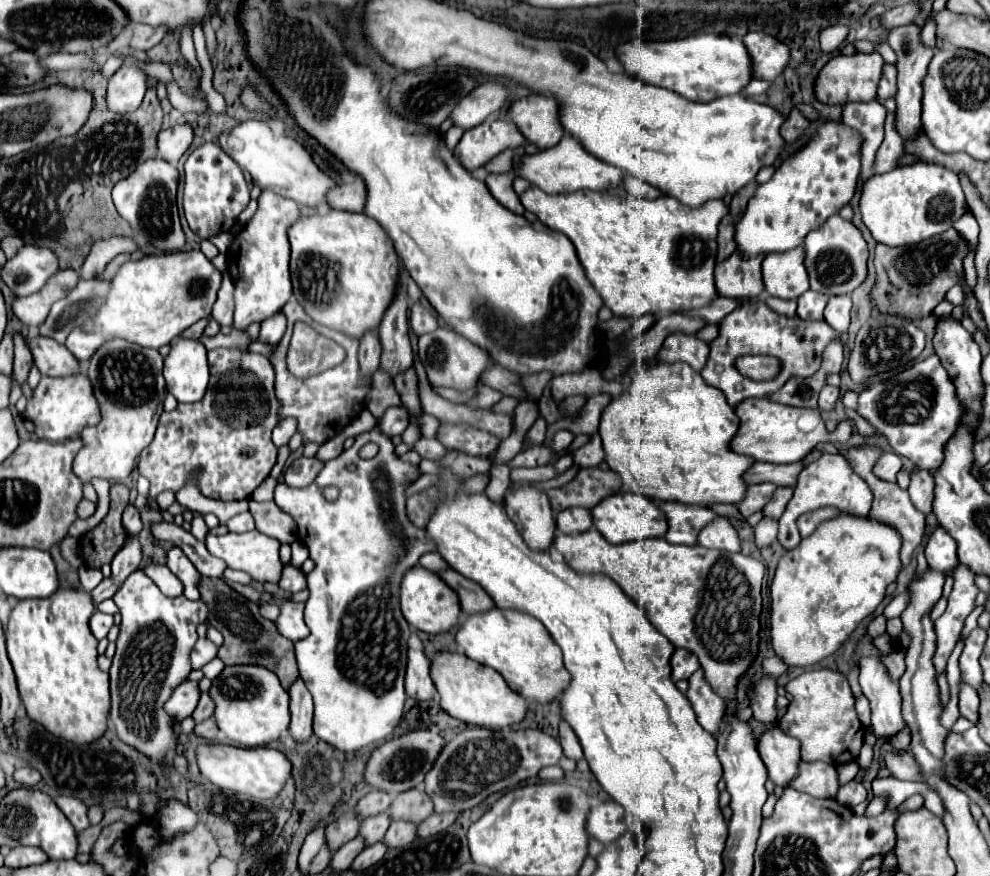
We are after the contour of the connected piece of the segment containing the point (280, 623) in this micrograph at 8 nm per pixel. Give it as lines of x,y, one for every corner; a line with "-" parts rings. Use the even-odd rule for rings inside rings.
286,601
280,605
280,617
276,619
276,629
286,635
292,643
308,637
308,627
304,623
304,603

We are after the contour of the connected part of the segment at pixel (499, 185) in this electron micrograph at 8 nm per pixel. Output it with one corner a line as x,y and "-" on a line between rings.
490,173
490,175
486,177
486,185
488,185
490,193
494,195
494,199
496,199
498,203
502,203
506,209
510,209
510,211
516,213
516,215
522,215
522,213
524,213
524,207
522,207
518,195
516,195
514,189
512,189
512,179
514,179
512,173
504,173
504,175
494,175
494,173

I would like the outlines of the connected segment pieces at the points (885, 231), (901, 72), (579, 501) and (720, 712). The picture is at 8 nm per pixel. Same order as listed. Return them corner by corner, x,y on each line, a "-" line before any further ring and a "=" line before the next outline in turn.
924,161
896,167
882,175
872,175
864,183
860,197
860,215
874,241
892,247
920,243
928,237
944,233
966,211
968,205
958,175
942,165
=
916,23
900,25
888,31
888,45
898,55
896,67
898,67
898,93
896,93
896,127
902,139
910,139
920,131
920,113
922,113
922,81
928,73
928,63
932,61
932,55
936,53
934,47
928,47
922,43
922,29
=
584,467
568,485
560,489
550,489
548,497
554,513
566,507
586,507
592,509
602,499
618,493
620,481
616,481
614,471
602,471
598,467
=
698,669
688,679
688,683
690,683
690,687
686,691
686,697
688,697
688,701
692,703
692,707
696,711
698,723
708,733
714,733
720,725
720,719
724,717
724,709
726,709
724,699
714,691
714,687
710,683
706,683
702,669

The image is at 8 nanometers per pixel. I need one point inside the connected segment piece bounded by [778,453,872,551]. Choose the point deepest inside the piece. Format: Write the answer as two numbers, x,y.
829,481

